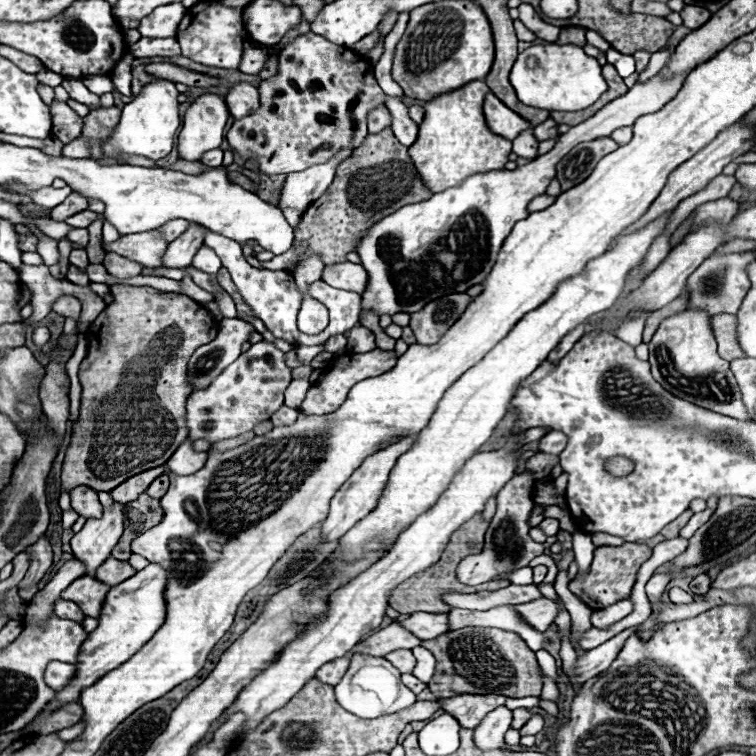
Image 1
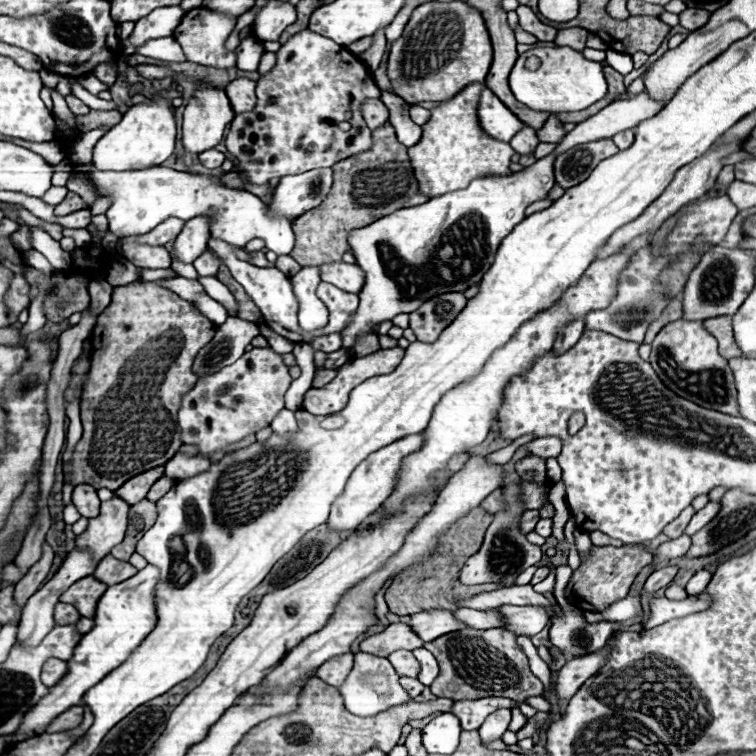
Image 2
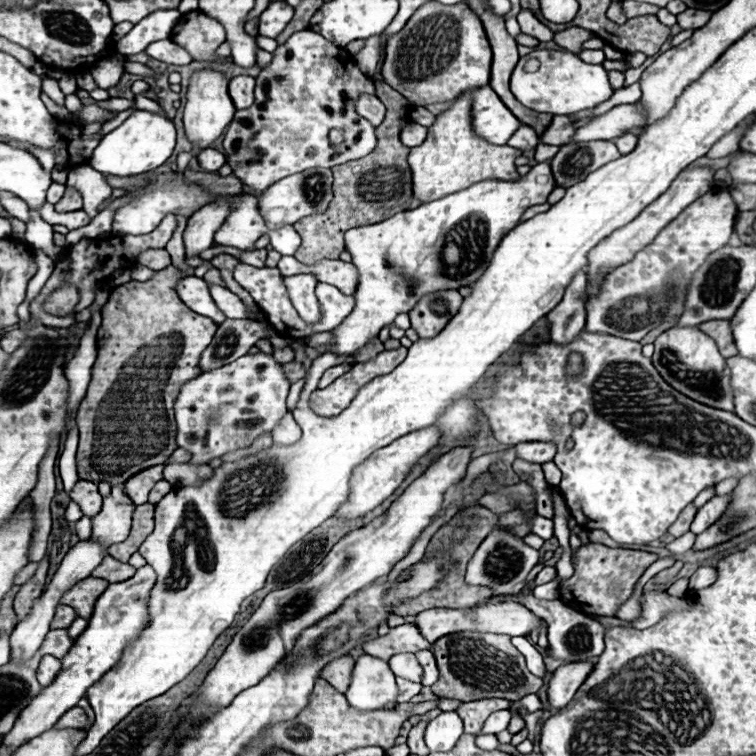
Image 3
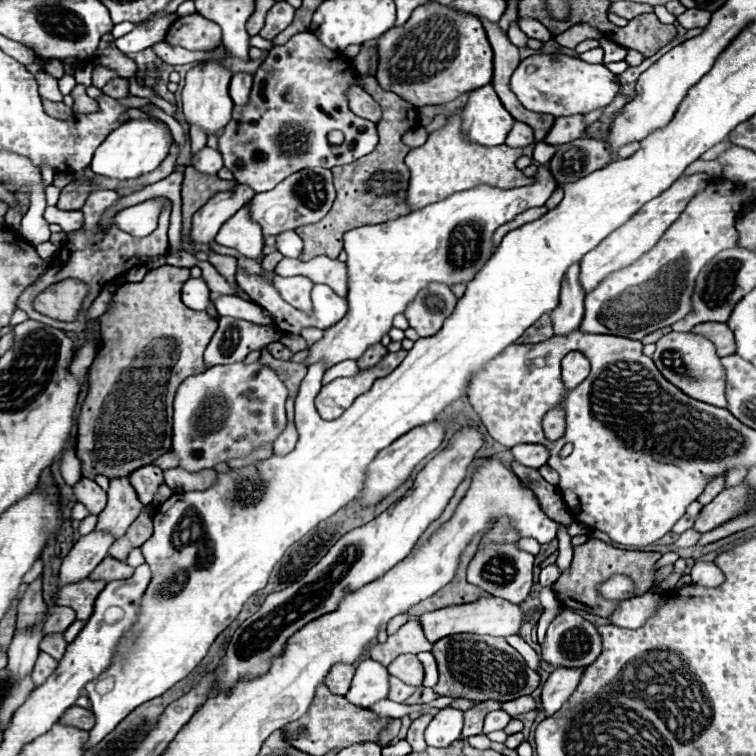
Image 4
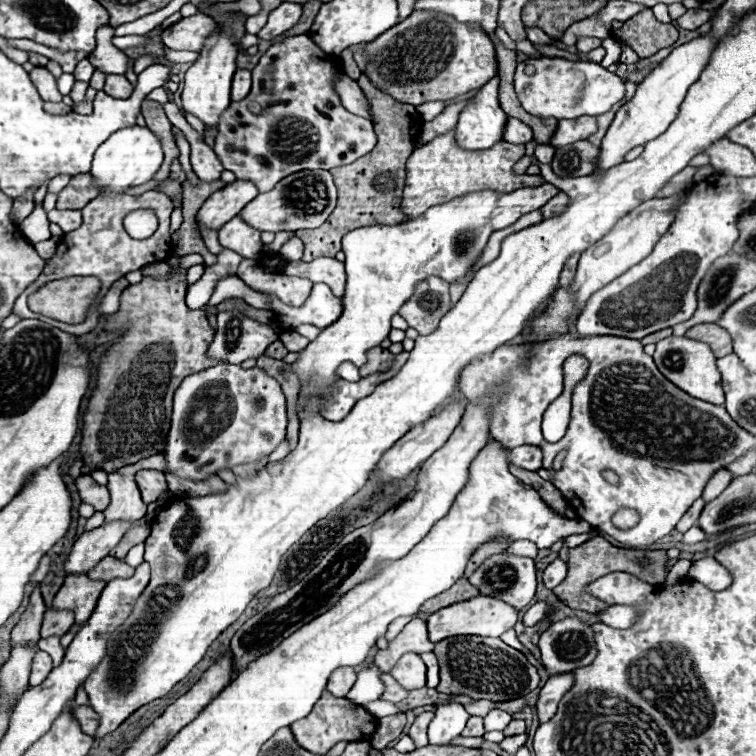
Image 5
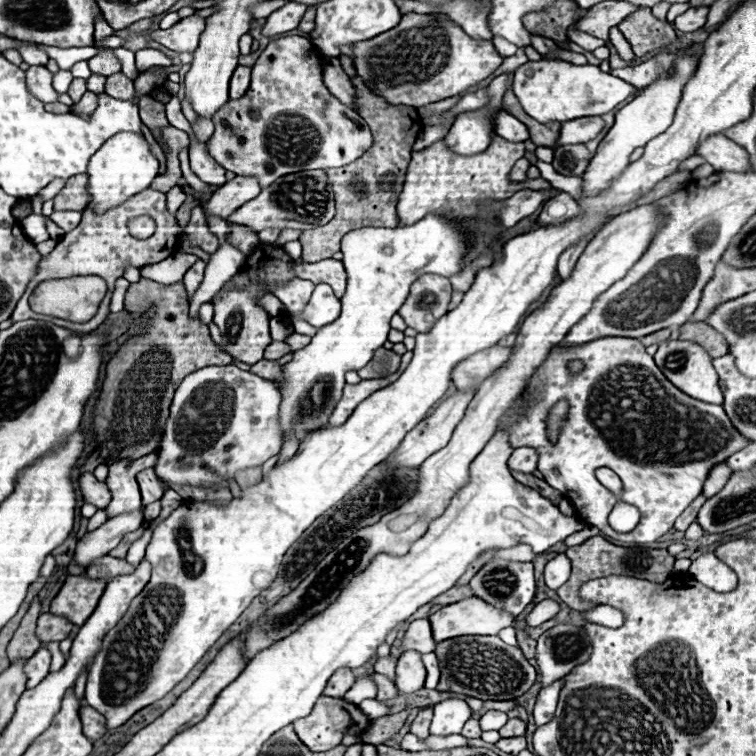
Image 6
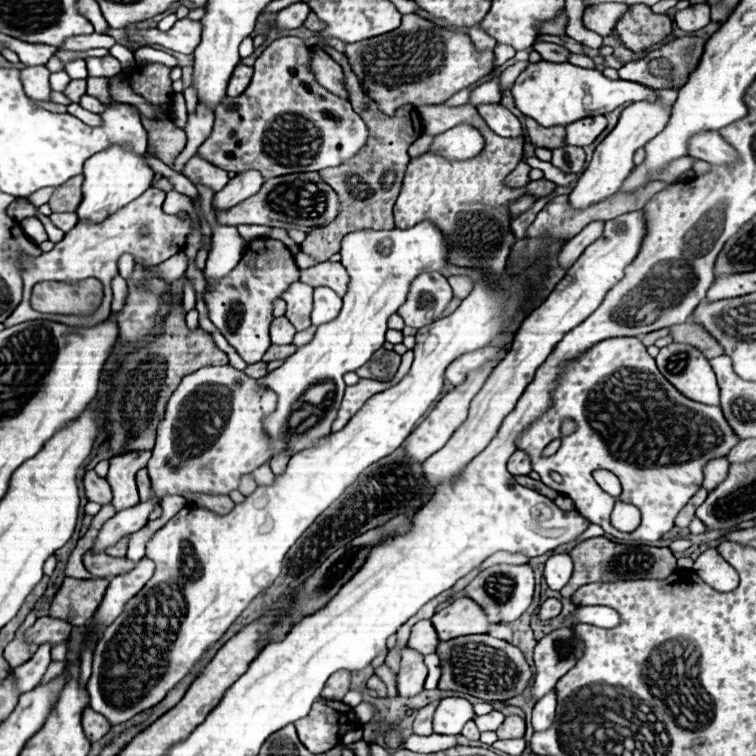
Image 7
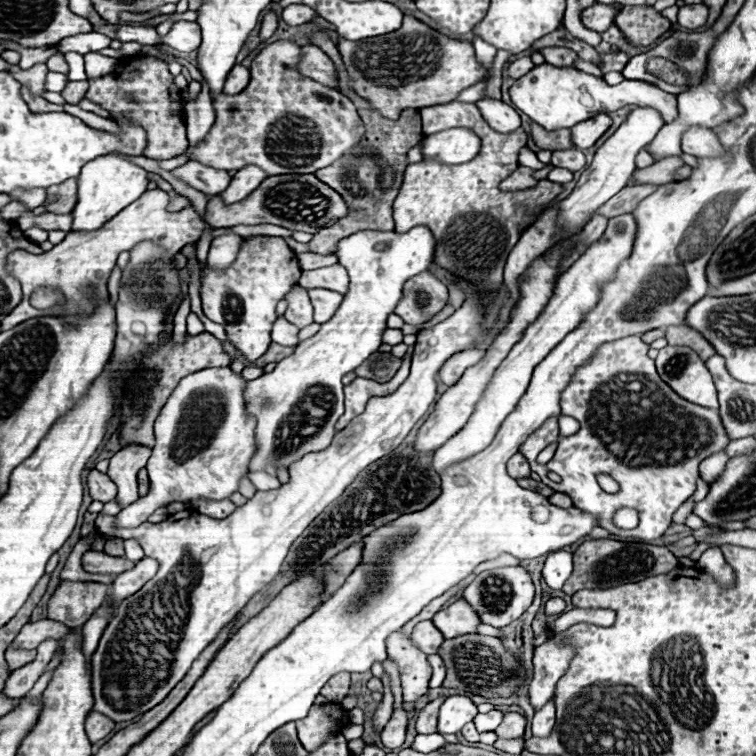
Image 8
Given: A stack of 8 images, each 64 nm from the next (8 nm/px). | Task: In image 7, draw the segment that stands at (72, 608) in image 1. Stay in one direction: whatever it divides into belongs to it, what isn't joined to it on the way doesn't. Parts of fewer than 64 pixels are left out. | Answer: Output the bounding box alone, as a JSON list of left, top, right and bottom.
[26,616,72,644]

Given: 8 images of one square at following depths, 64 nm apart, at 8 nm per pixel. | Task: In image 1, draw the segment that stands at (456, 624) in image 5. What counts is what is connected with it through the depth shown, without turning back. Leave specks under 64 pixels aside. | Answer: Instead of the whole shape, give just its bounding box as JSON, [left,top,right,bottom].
[398,598,564,640]

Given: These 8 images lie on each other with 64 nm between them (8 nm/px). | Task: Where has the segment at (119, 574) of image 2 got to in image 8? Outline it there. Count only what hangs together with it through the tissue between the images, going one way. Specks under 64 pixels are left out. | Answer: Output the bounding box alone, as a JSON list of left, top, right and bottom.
[82,550,134,576]

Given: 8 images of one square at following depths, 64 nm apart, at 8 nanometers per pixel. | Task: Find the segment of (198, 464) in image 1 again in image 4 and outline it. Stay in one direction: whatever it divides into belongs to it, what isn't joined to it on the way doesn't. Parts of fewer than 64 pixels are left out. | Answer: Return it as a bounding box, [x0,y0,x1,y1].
[164,466,216,492]

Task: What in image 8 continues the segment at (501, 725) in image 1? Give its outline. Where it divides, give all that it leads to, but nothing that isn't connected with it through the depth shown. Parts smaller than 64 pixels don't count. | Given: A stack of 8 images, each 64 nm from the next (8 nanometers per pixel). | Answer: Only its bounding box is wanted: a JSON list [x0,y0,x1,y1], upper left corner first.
[474,710,502,732]

